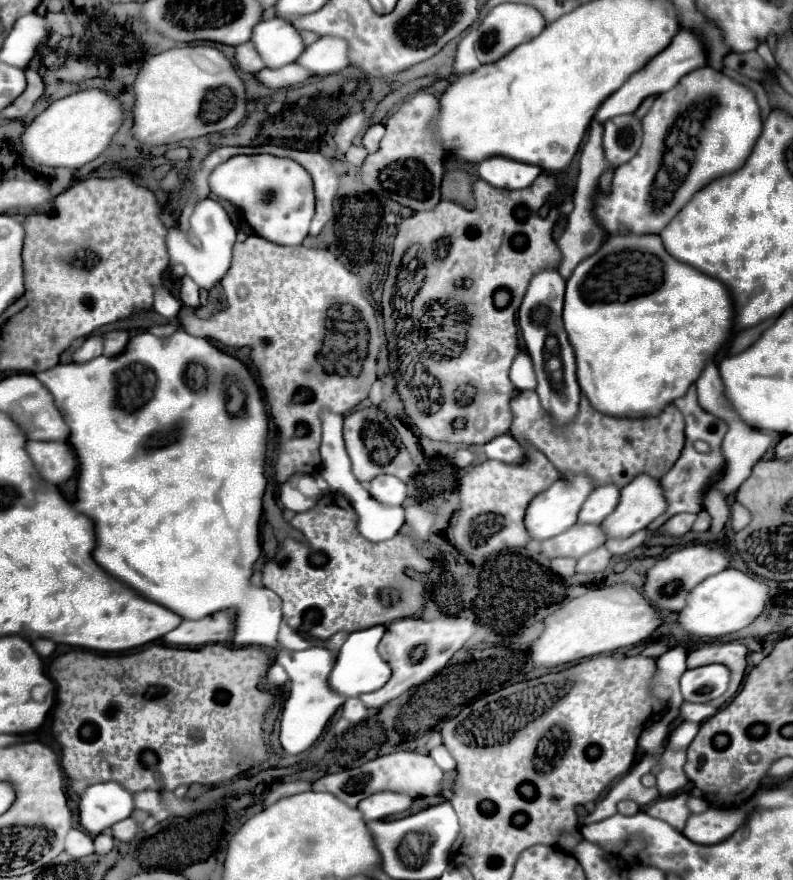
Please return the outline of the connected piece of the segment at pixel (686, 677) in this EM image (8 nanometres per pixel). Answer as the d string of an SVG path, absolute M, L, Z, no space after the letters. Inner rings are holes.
M723 664L687 670L681 676L681 694L687 702L711 702L725 694L731 672Z

